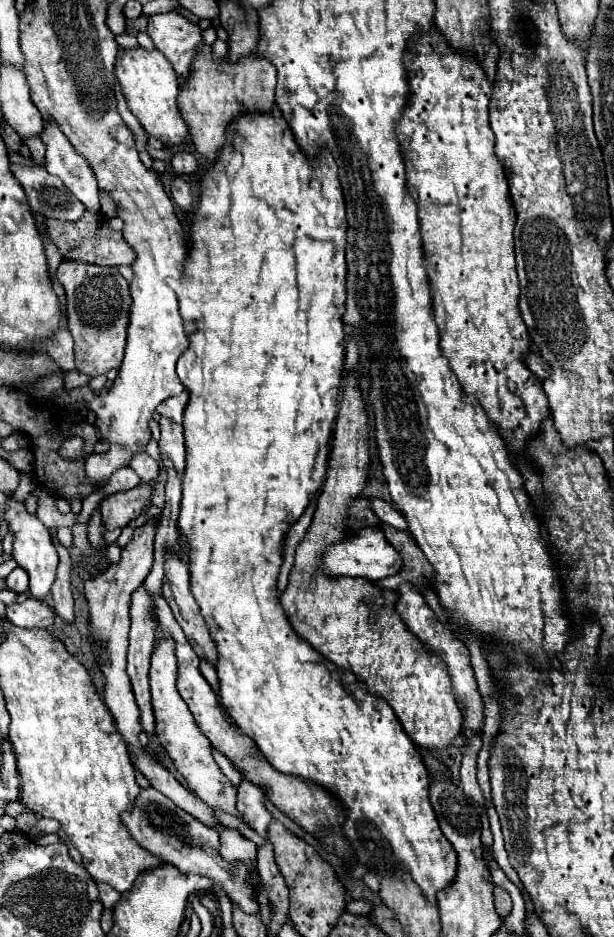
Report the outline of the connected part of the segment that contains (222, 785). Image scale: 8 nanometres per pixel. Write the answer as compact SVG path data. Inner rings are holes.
M160 637L156 639L156 647L152 653L152 667L150 667L150 689L152 689L152 707L156 717L156 735L174 761L180 775L188 781L188 785L196 791L196 795L208 803L210 807L216 807L220 811L236 815L236 787L226 779L226 775L220 771L212 757L210 741L208 737L198 729L194 723L192 713L188 711L184 699L180 697L176 689L176 653L174 653L174 639L172 637Z

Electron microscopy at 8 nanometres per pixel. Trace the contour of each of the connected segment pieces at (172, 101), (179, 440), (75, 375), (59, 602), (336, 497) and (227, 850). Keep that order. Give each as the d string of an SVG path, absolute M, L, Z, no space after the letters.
M142 47L134 51L124 51L118 53L116 59L116 77L122 85L124 97L128 101L130 111L138 117L146 133L166 147L182 145L184 139L188 137L188 125L182 121L180 109L178 109L178 77L168 63L168 59L160 51L144 51Z
M162 417L160 421L160 429L162 429L162 437L158 441L158 449L160 449L160 457L168 457L174 463L174 469L178 473L178 477L182 479L184 467L186 467L186 447L184 447L184 431L178 423Z
M70 371L70 373L66 373L64 381L66 381L66 385L64 385L64 387L70 391L70 389L76 389L76 387L86 385L86 383L90 381L90 377L86 377L84 373L78 373L78 371Z
M56 547L60 565L58 565L58 575L52 585L52 607L58 617L62 617L68 623L74 623L74 597L70 591L70 569L72 561L68 555L66 547Z
M358 371L350 373L344 387L344 399L338 411L338 423L332 441L326 481L318 497L318 509L306 537L296 547L296 561L290 571L286 591L280 595L282 609L292 629L308 641L320 655L344 671L352 671L366 689L382 697L396 713L406 735L416 747L434 751L456 743L462 729L462 713L450 689L446 665L426 651L426 647L406 629L394 613L396 591L380 589L366 579L326 577L316 573L320 555L328 541L344 537L346 509L358 497L368 473L368 431L366 411L358 391Z
M220 829L220 853L226 861L244 861L250 869L250 863L256 861L256 843L242 837L236 829Z

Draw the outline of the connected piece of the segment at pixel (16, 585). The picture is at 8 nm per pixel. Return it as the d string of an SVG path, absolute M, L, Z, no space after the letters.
M16 567L8 577L6 577L6 585L10 591L14 593L28 593L28 575L24 569Z

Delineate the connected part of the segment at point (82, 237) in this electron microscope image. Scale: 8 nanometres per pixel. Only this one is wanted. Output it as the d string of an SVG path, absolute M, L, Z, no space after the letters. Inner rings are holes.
M86 209L84 217L80 217L80 221L76 223L44 219L44 237L52 241L62 253L62 259L68 259L68 261L84 261L84 263L116 267L116 265L130 265L136 259L136 251L124 241L122 231L110 229L104 215L92 213L90 209Z

